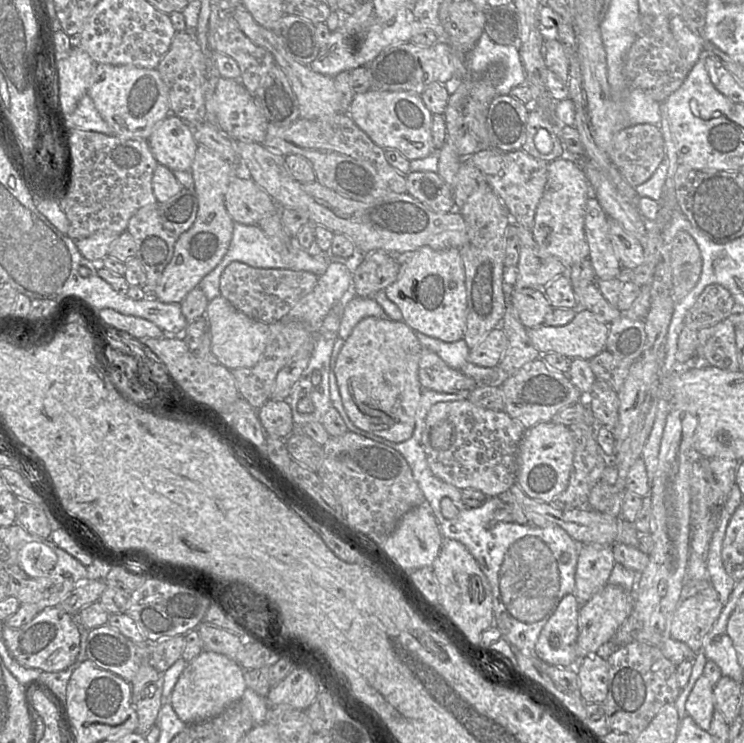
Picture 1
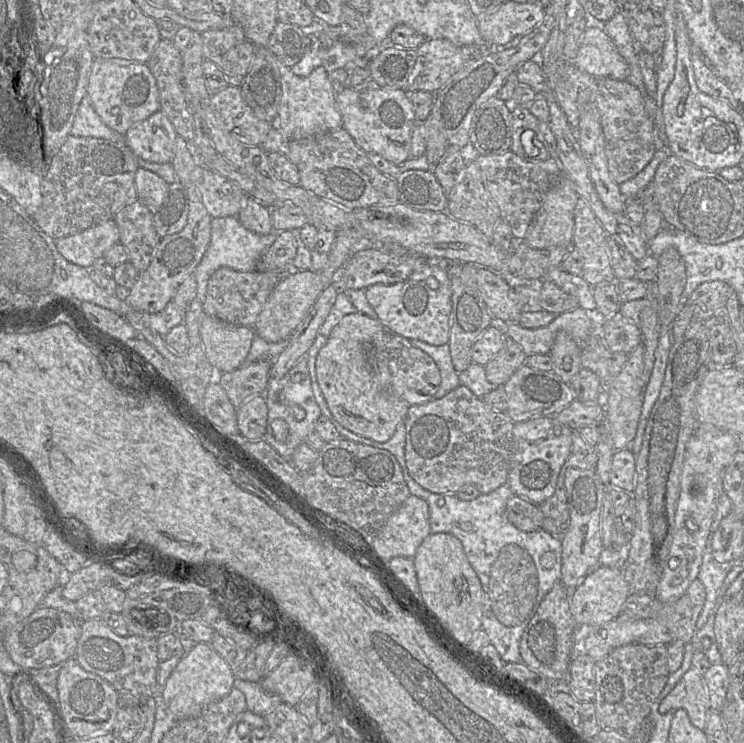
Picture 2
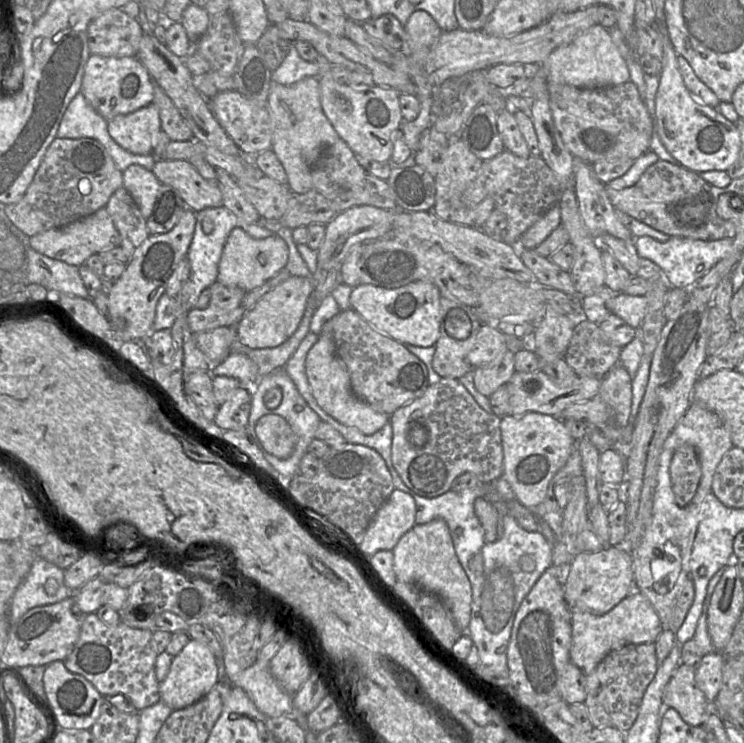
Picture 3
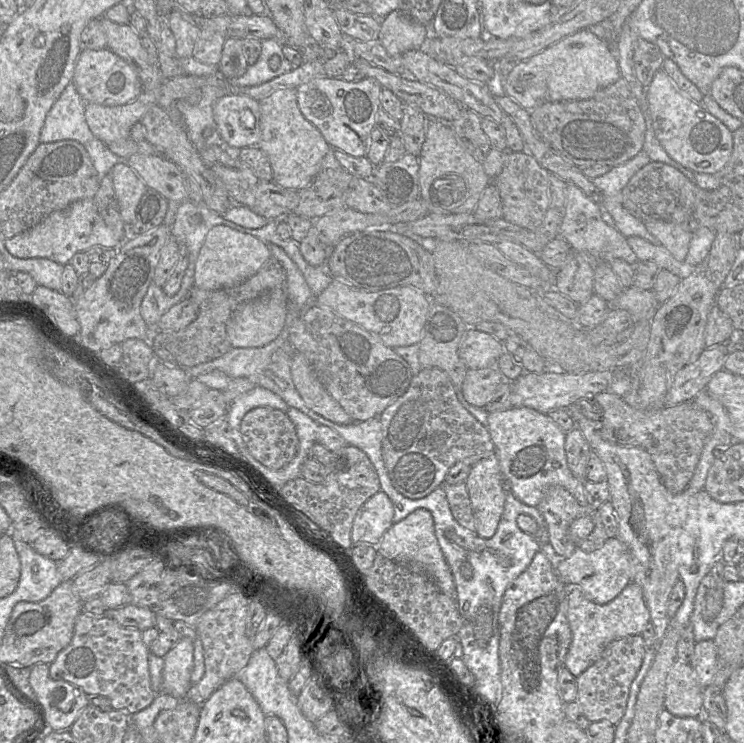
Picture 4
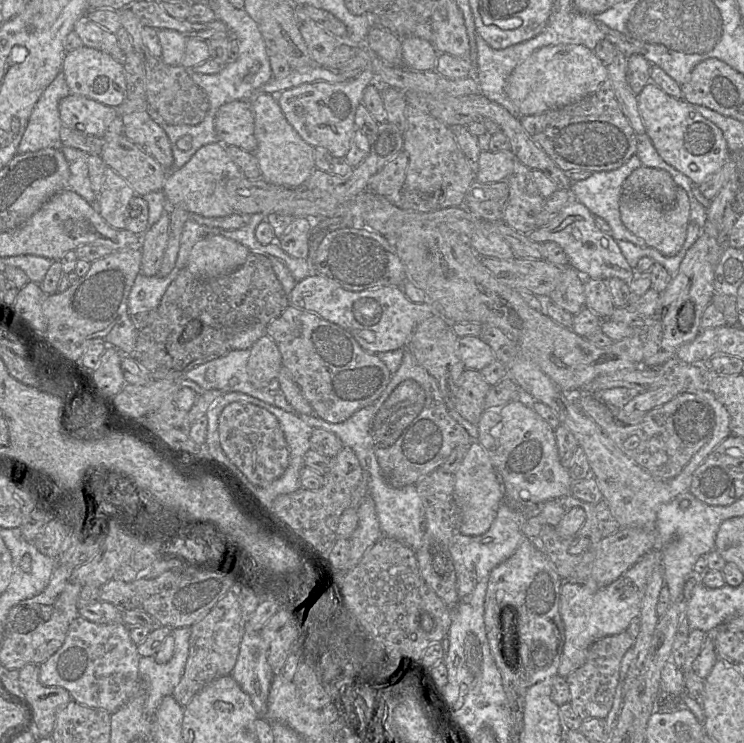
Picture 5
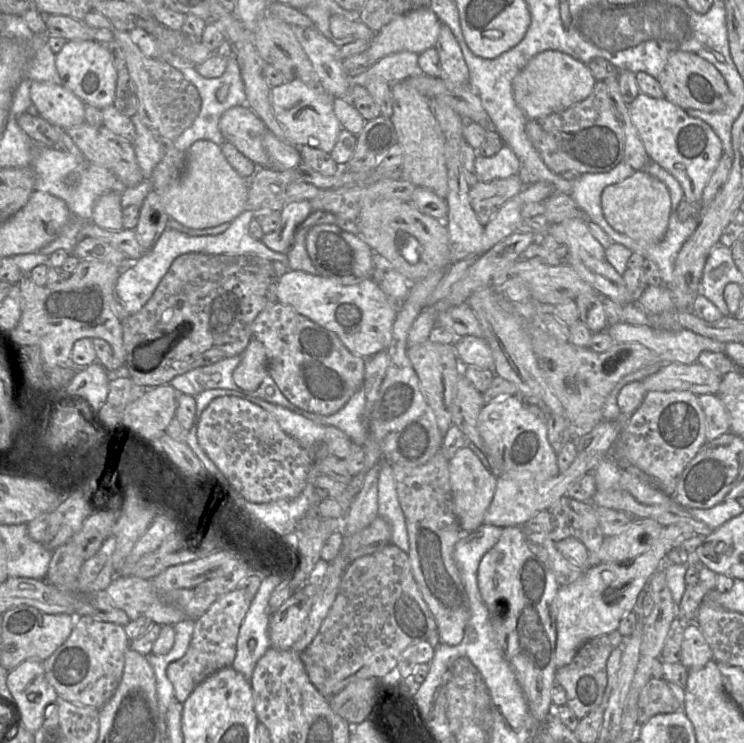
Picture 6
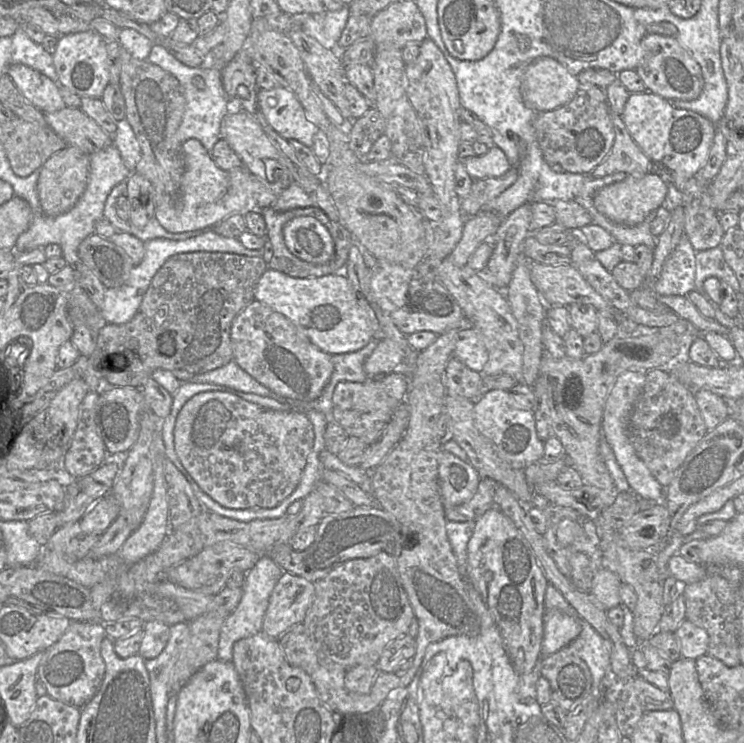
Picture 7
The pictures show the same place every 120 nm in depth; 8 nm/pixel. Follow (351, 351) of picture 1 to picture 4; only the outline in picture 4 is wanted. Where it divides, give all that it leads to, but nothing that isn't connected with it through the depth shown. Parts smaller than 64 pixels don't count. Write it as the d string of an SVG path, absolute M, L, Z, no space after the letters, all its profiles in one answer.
M295 353L292 358L291 377L295 388L297 389L305 404L317 414L337 424L351 424L353 422L361 422L354 421L351 416L342 408L342 406L327 392L319 378L317 377L314 369L311 367L309 361L302 353Z

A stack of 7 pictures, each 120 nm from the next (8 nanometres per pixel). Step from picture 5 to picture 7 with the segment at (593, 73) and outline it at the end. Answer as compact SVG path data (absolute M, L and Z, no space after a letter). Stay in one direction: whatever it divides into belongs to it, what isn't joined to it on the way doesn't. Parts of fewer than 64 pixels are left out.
M541 56L526 69L521 85L524 103L535 112L554 110L570 102L581 85L556 59Z

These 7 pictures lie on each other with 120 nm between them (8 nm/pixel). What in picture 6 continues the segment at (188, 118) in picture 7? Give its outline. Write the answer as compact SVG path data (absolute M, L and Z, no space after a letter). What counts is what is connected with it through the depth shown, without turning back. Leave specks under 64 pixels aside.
M232 47L232 56L228 58L224 73L217 78L203 77L196 69L197 65L186 62L177 54L164 54L164 61L179 70L183 76L196 87L201 97L201 108L198 116L191 126L177 137L175 147L186 153L190 146L198 140L208 140L221 146L225 141L219 128L221 115L231 107L247 104L245 86L239 64L234 54L234 47Z

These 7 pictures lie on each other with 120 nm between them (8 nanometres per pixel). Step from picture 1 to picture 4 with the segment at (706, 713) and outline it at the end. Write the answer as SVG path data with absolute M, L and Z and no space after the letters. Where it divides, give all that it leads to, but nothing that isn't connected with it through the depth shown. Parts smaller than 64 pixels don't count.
M677 660L670 669L664 707L674 716L702 718L703 688L691 665Z

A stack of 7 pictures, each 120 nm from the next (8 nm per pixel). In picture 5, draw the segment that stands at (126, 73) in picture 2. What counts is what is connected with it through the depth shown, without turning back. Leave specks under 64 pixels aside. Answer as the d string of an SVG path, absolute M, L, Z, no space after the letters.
M83 45L67 52L62 63L62 73L72 94L113 108L119 107L126 100L126 75L123 63L103 51Z

